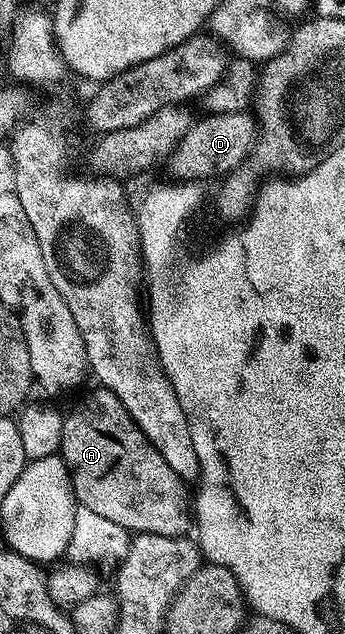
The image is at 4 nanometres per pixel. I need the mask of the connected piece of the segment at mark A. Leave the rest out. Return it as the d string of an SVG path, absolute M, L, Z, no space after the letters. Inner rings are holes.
M95 387L95 390L93 390L92 393L89 394L88 397L85 398L84 401L81 402L80 405L77 406L76 409L72 411L71 414L67 413L66 416L64 416L64 418L63 418L63 443L62 443L61 456L63 458L64 463L67 464L68 471L71 475L72 489L75 492L75 498L78 501L78 504L80 506L82 506L82 508L88 509L89 511L94 511L95 514L101 515L105 519L111 520L113 523L117 523L117 527L121 527L122 529L128 530L132 534L135 534L135 535L140 534L140 533L152 533L153 535L161 535L161 536L169 536L169 537L187 537L188 534L190 534L192 532L192 529L193 529L193 505L192 505L192 502L189 500L189 495L188 495L188 499L187 499L188 486L177 475L177 471L173 471L173 467L169 467L169 463L165 463L165 459L161 459L161 455L157 451L157 447L153 447L153 443L151 442L151 440L149 440L149 438L146 437L141 432L141 430L137 427L137 423L129 415L129 411L121 403L121 399L113 392L112 389L104 389L102 387ZM163 520L167 520L167 521L172 520L171 525L163 526L163 525L158 525L158 523L155 522L155 521L163 521Z

